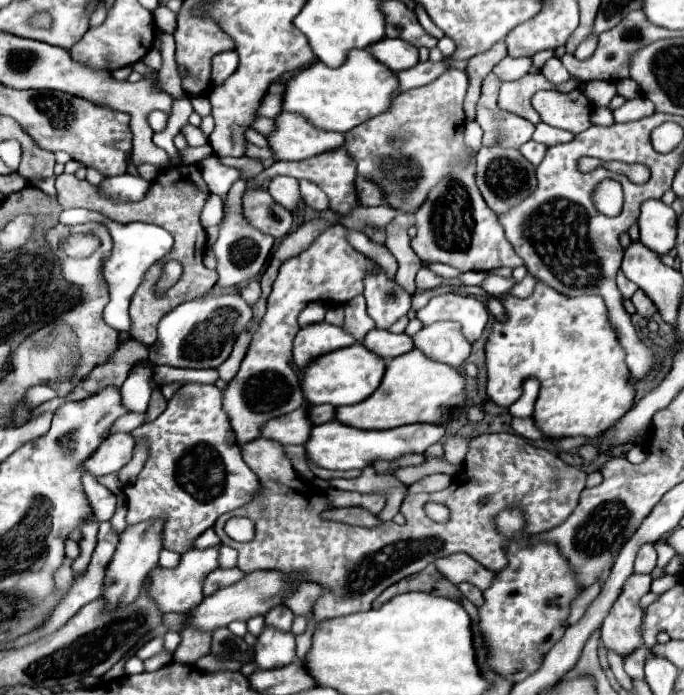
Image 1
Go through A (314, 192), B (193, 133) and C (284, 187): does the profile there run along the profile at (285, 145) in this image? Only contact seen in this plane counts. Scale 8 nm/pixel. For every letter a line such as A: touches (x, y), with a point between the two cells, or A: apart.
A: apart
B: apart
C: apart

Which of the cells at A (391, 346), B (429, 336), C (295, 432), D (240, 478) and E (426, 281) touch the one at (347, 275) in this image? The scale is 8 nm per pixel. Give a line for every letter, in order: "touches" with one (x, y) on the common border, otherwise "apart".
A: apart
B: apart
C: touches (279, 415)
D: touches (228, 420)
E: apart

